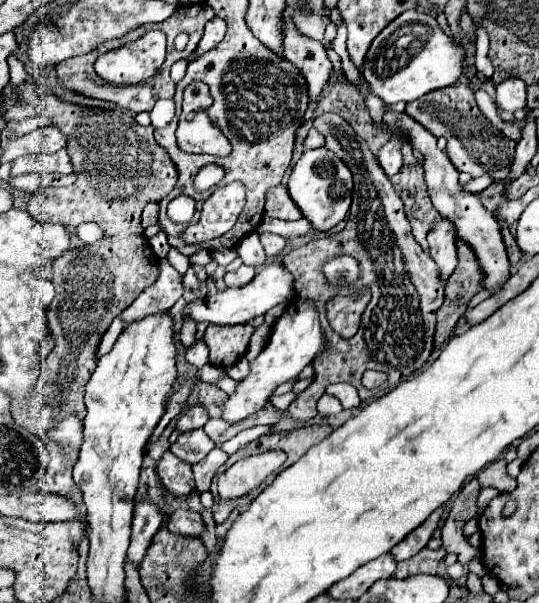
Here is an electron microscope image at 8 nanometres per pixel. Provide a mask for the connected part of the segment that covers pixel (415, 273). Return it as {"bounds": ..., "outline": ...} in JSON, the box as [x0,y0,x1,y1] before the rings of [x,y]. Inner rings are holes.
{"bounds":[282,114,444,422],"outline":[[[322,114],[314,120],[314,128],[326,138],[326,148],[332,150],[344,164],[350,168],[354,178],[352,206],[350,216],[342,232],[330,234],[324,238],[314,238],[306,246],[292,248],[284,254],[282,262],[288,272],[294,276],[294,290],[300,300],[316,301],[320,328],[328,340],[328,348],[316,356],[314,366],[314,382],[300,392],[298,400],[294,400],[288,408],[290,416],[298,422],[312,420],[318,414],[318,398],[324,394],[324,388],[334,382],[350,382],[362,402],[378,396],[386,388],[394,388],[404,382],[410,374],[418,372],[430,358],[434,348],[434,328],[436,328],[436,310],[444,302],[444,282],[440,280],[440,272],[436,262],[424,254],[420,244],[414,240],[410,232],[410,224],[404,216],[404,206],[396,190],[392,188],[388,176],[380,168],[376,156],[370,152],[368,144],[344,122],[338,114]],[[352,254],[352,258],[360,264],[360,290],[370,290],[372,300],[362,316],[360,330],[354,338],[340,338],[326,318],[326,302],[333,295],[333,286],[320,274],[322,264],[330,256]],[[366,370],[380,370],[388,374],[388,380],[374,390],[366,390],[360,382]]]}

